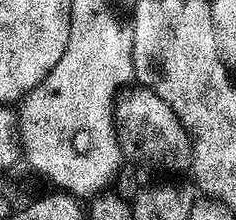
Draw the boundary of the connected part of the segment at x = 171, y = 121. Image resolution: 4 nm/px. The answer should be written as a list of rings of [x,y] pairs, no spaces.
[[[134,87],[125,93],[127,96],[123,100],[121,97],[117,101],[114,110],[114,126],[118,130],[118,143],[122,145],[123,157],[139,165],[151,164],[154,168],[163,168],[166,172],[182,172],[185,168],[187,171],[194,158],[194,142],[181,117],[153,88]]]

